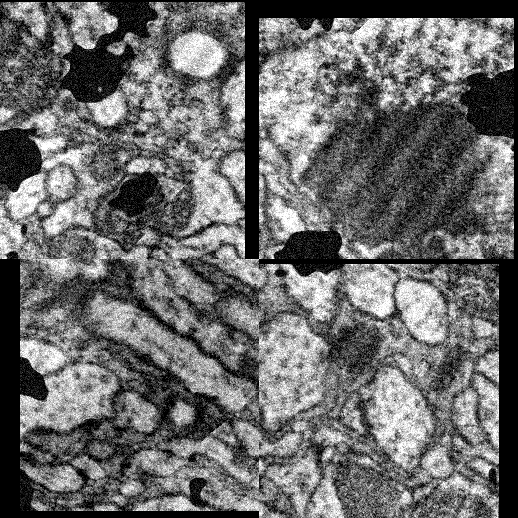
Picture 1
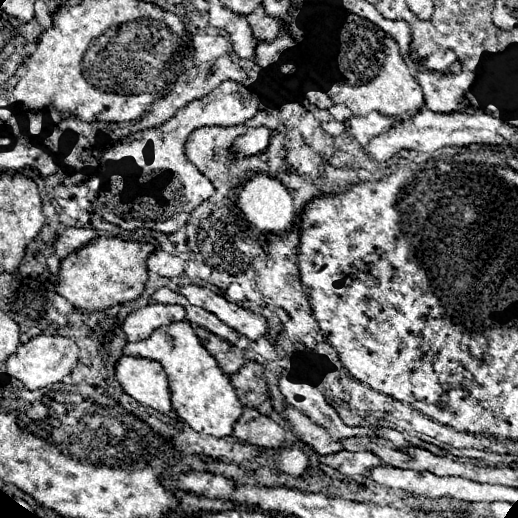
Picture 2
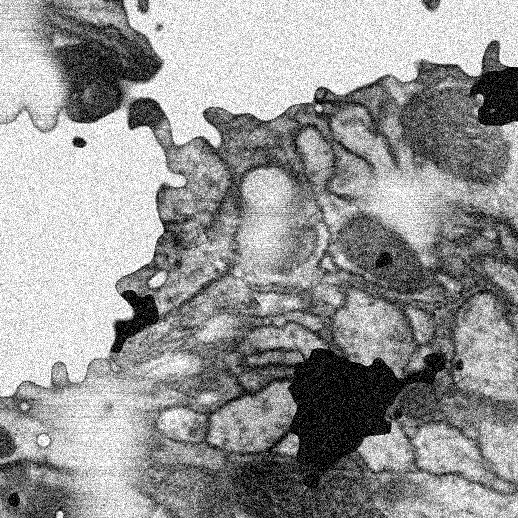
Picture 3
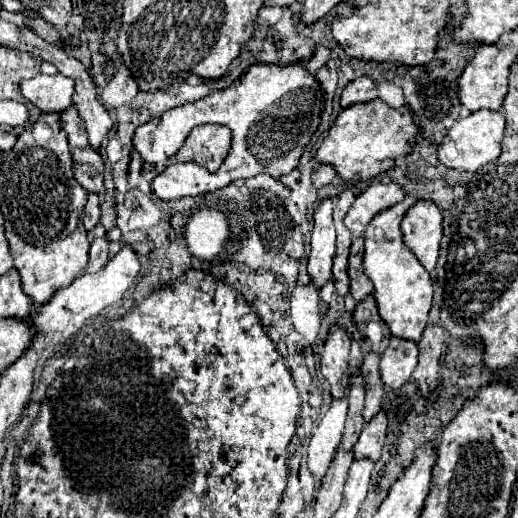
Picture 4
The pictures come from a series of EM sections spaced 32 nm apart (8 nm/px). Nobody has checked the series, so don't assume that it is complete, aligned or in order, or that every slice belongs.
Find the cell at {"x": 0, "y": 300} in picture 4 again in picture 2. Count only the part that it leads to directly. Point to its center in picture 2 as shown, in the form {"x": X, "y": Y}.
{"x": 444, "y": 93}

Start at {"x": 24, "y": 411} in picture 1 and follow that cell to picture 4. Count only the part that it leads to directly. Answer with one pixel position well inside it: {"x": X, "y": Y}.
{"x": 404, "y": 289}

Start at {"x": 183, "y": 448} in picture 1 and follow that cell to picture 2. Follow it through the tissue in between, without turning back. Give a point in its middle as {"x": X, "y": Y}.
{"x": 300, "y": 426}

